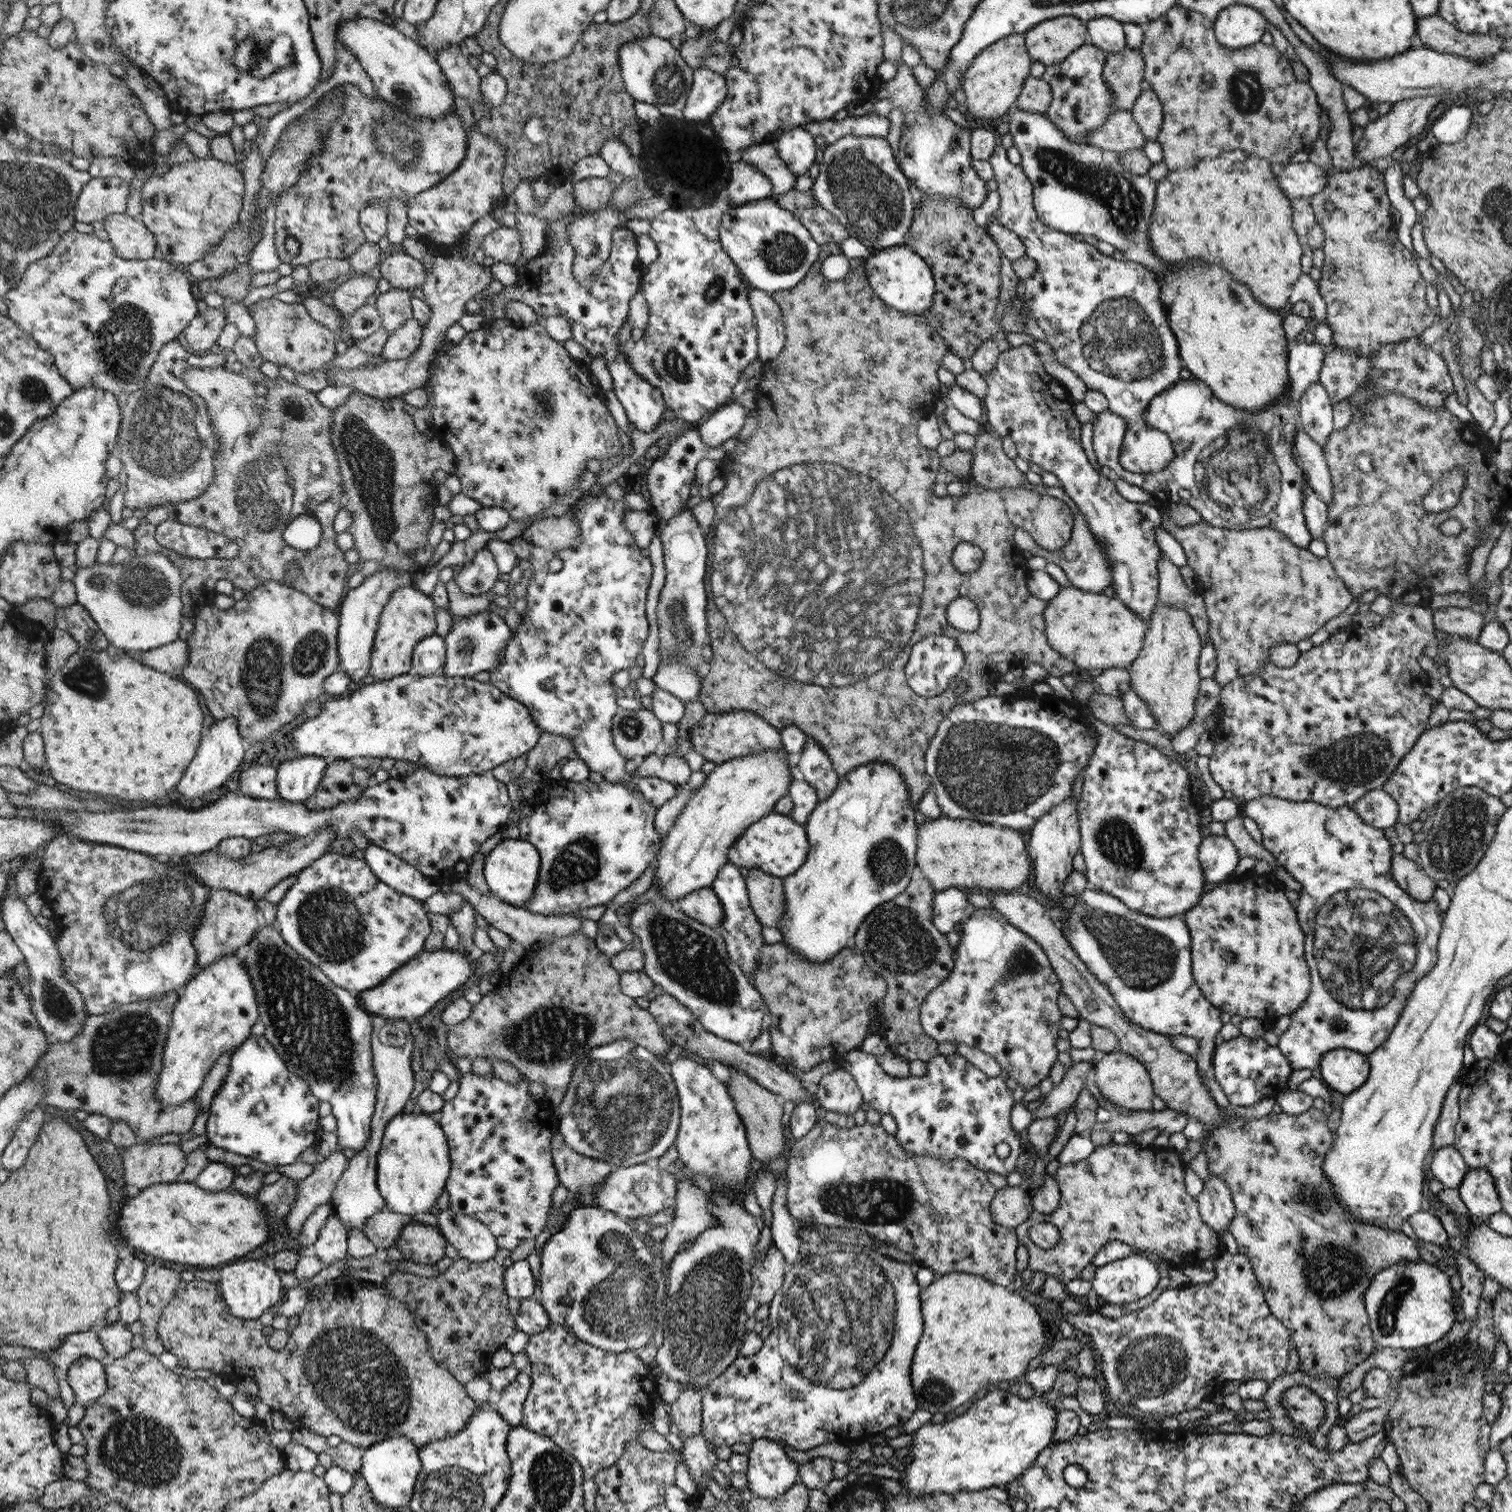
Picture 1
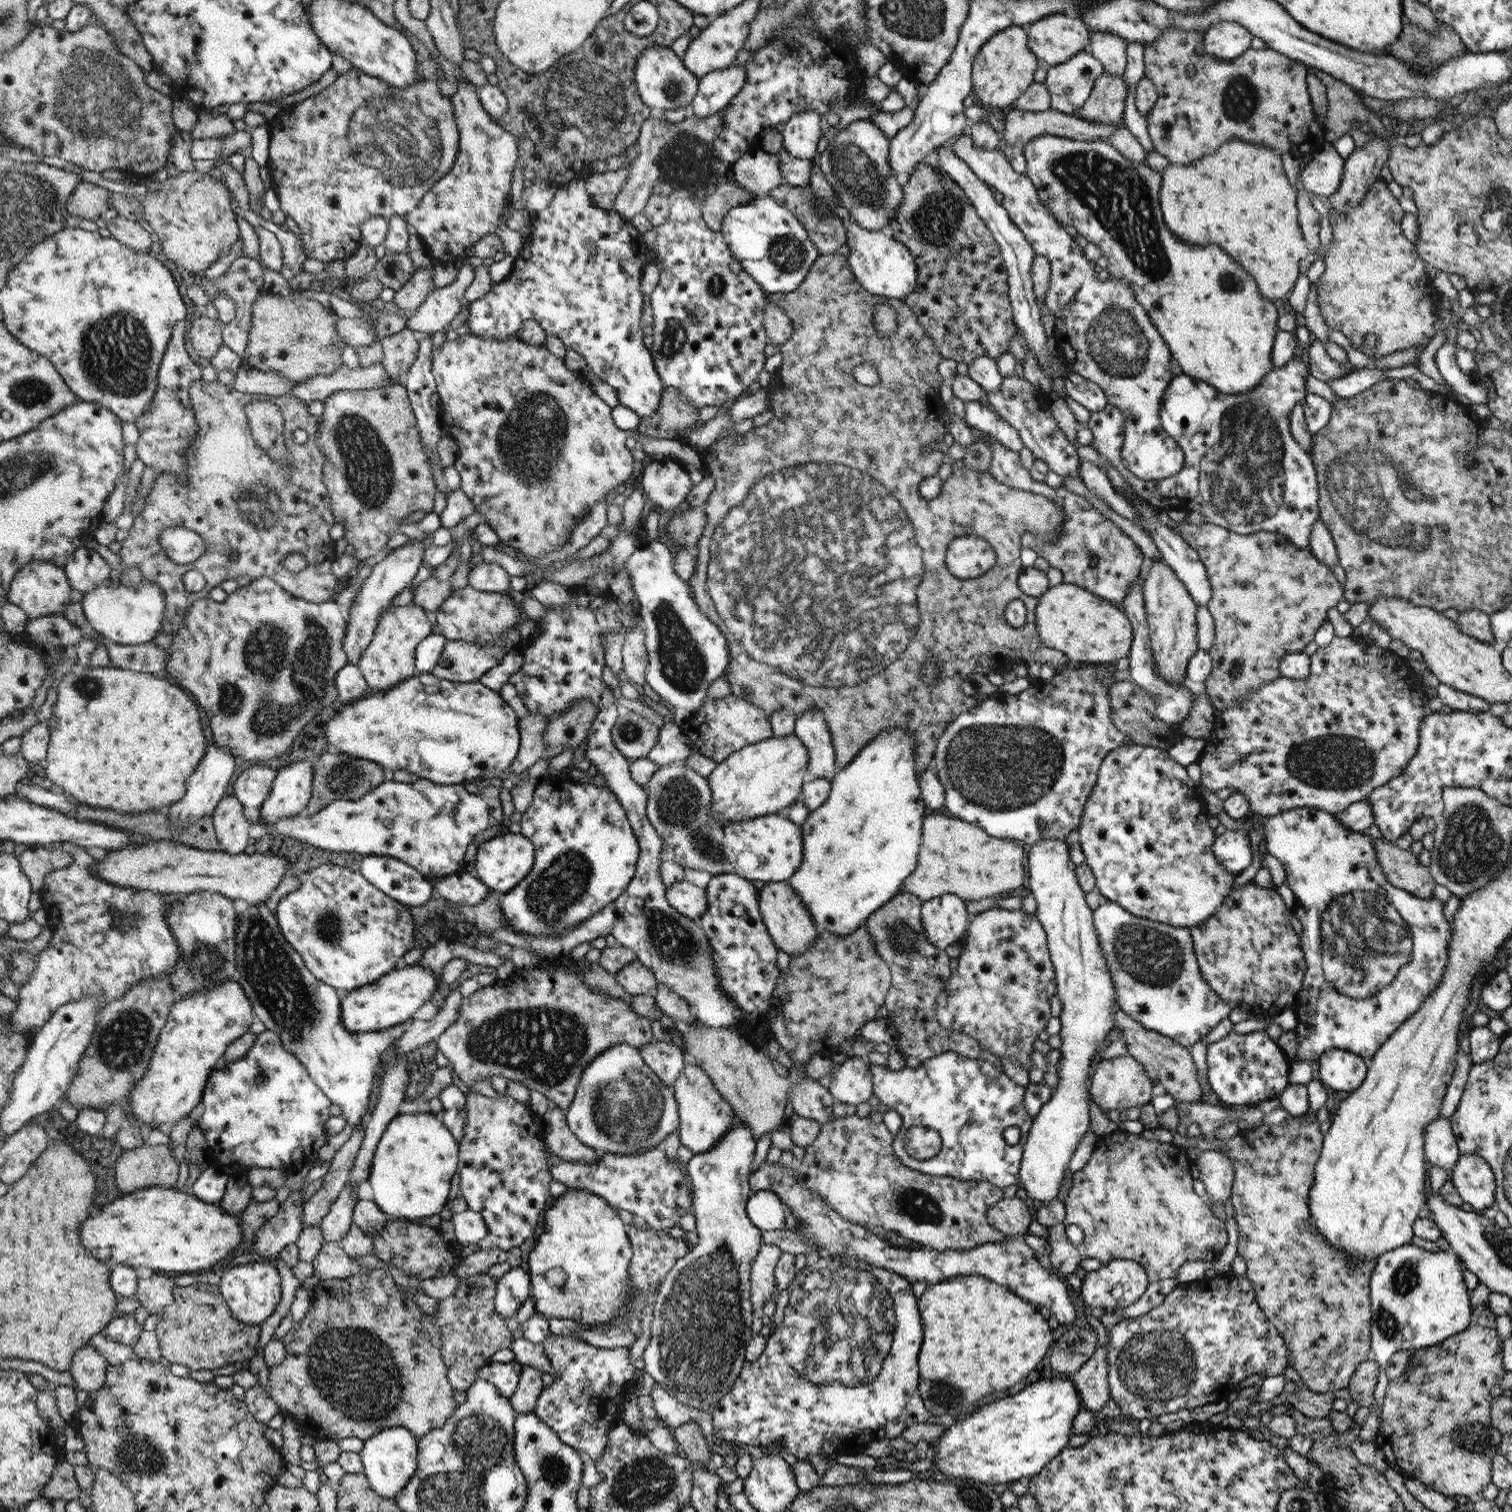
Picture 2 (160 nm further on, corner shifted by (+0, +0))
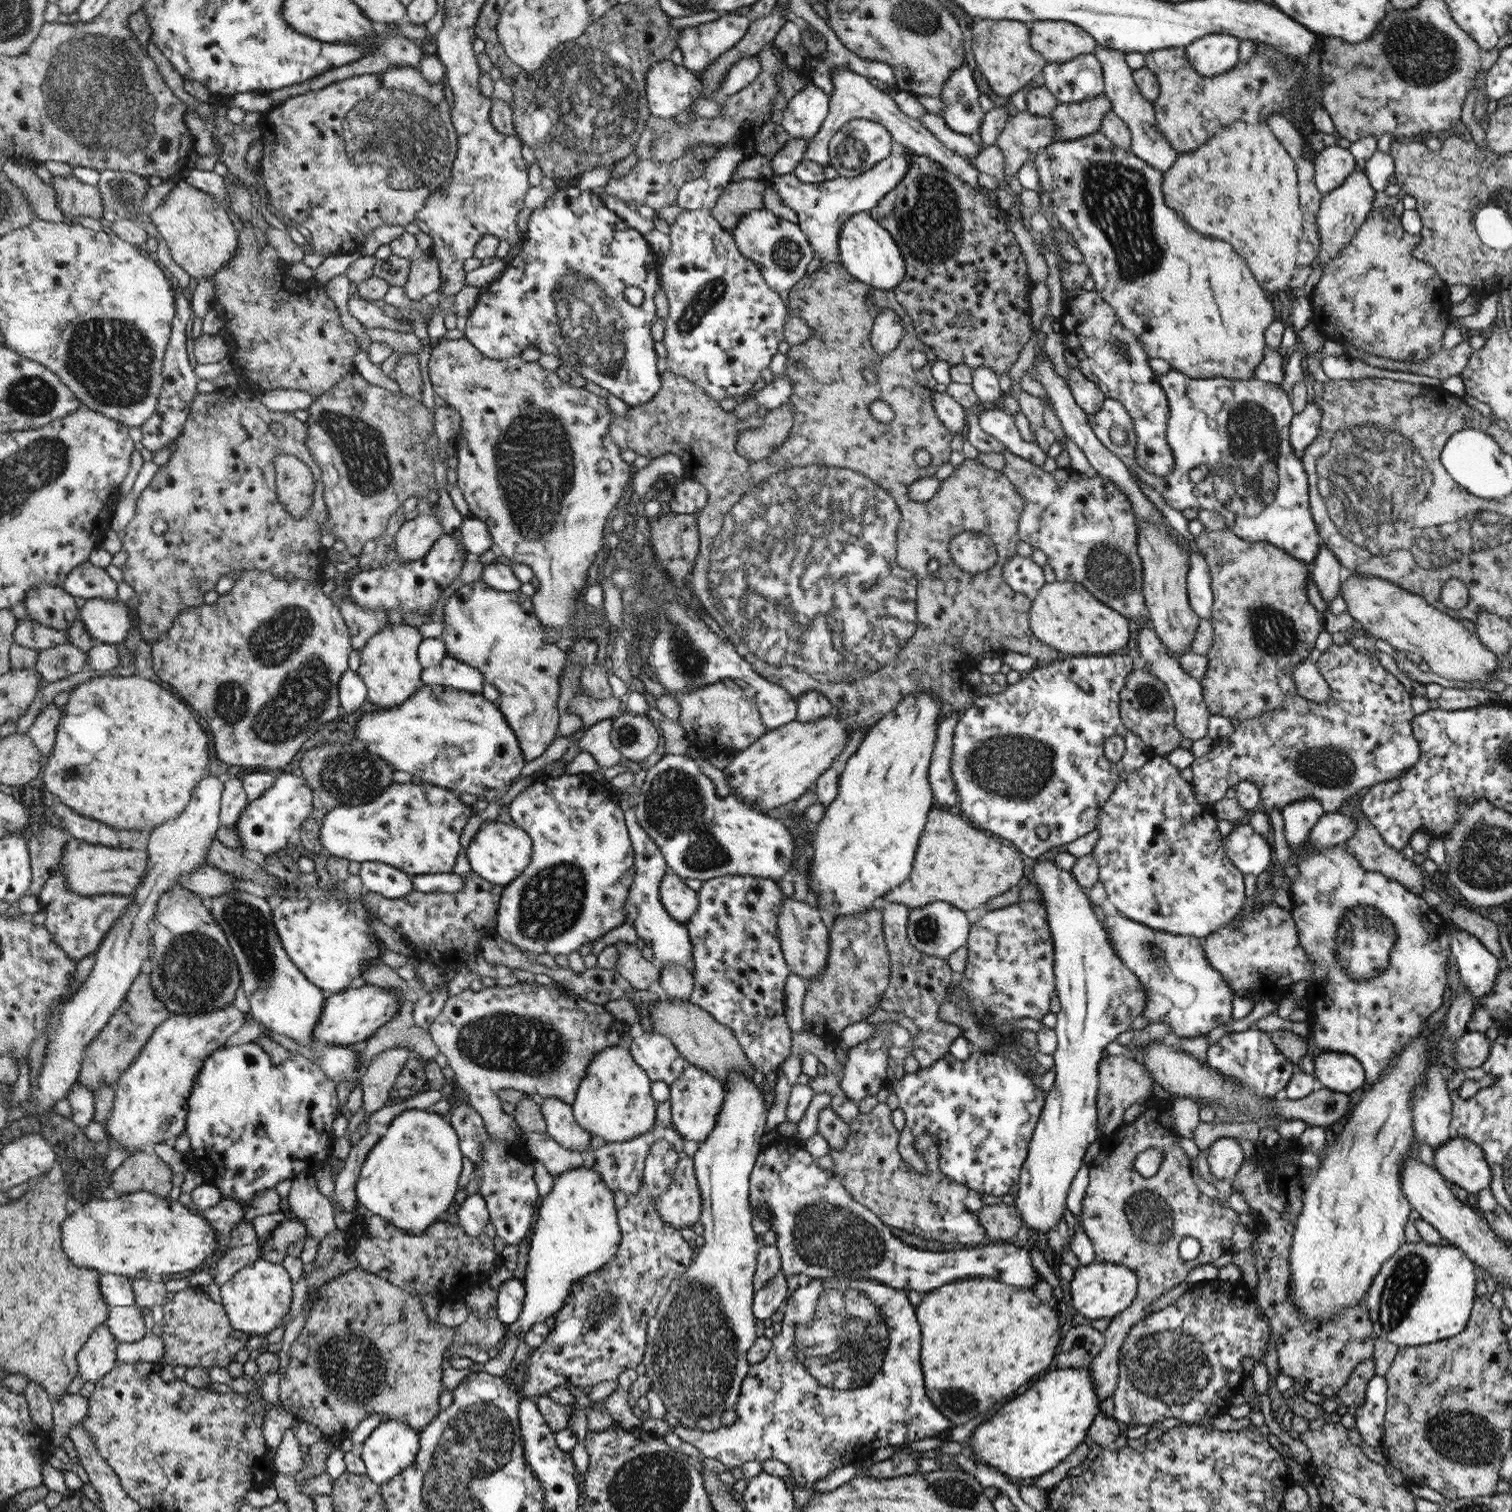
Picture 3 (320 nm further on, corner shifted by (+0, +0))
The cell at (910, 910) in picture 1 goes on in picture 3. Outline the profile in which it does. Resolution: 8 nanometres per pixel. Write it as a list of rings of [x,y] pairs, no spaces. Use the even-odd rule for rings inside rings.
[[[884,901],[879,904],[883,912],[883,928],[886,936],[887,951],[891,959],[891,984],[887,991],[883,992],[879,1007],[886,1011],[904,1012],[908,1018],[912,1018],[920,1028],[920,1033],[914,1041],[914,1049],[910,1055],[914,1056],[921,1068],[932,1066],[942,1056],[950,1052],[952,1042],[962,1036],[960,1027],[938,1018],[938,1009],[945,1000],[945,994],[951,984],[954,973],[948,965],[947,959],[937,956],[928,956],[916,950],[910,944],[907,935],[907,922],[910,908],[905,904]]]

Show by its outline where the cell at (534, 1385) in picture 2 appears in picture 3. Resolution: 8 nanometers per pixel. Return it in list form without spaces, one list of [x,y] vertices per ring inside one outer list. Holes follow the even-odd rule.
[[[660,1139],[652,1145],[642,1171],[640,1192],[630,1195],[628,1203],[620,1210],[623,1240],[620,1240],[616,1256],[607,1262],[607,1265],[599,1268],[599,1271],[583,1276],[579,1283],[571,1288],[571,1295],[567,1296],[566,1303],[555,1317],[556,1321],[544,1344],[530,1351],[527,1383],[523,1388],[517,1389],[520,1399],[530,1398],[534,1401],[540,1395],[546,1396],[557,1386],[571,1384],[580,1390],[590,1391],[596,1384],[616,1380],[621,1372],[627,1368],[636,1369],[643,1362],[647,1350],[648,1321],[655,1316],[670,1283],[678,1280],[692,1262],[692,1248],[682,1237],[681,1231],[673,1227],[672,1223],[664,1222],[652,1206],[654,1196],[664,1195],[668,1185],[672,1184],[677,1164],[679,1153],[671,1142]]]

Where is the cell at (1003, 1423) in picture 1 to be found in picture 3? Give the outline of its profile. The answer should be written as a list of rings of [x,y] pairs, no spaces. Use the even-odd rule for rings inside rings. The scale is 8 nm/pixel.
[[[1087,1367],[1084,1368],[1054,1368],[1045,1375],[1034,1388],[1026,1390],[1022,1396],[1012,1400],[1012,1404],[1004,1404],[996,1418],[992,1416],[980,1428],[972,1433],[969,1447],[978,1459],[978,1462],[995,1468],[1002,1474],[1012,1478],[1037,1478],[1048,1470],[1058,1466],[1062,1460],[1070,1456],[1082,1442],[1088,1441],[1089,1428],[1093,1425],[1100,1411],[1100,1397],[1097,1395],[1095,1384],[1091,1381],[1091,1374]]]

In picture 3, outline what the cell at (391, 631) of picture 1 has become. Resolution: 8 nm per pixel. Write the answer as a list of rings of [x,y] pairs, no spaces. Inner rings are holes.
[[[402,622],[399,625],[387,624],[361,650],[360,666],[356,671],[367,686],[368,702],[378,706],[378,710],[400,707],[424,686],[424,668],[418,655],[419,644],[422,642],[417,626]]]

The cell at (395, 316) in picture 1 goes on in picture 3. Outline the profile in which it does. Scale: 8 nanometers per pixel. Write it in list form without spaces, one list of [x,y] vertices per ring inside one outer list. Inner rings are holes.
[[[432,250],[423,252],[411,260],[407,284],[403,287],[408,300],[424,300],[427,295],[438,291],[441,285],[442,270]]]

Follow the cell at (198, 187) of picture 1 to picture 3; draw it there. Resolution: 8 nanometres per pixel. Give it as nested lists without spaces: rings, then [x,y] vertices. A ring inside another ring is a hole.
[[[180,180],[162,204],[150,214],[152,223],[166,241],[174,262],[190,277],[215,277],[239,248],[239,236],[226,209],[210,194]]]

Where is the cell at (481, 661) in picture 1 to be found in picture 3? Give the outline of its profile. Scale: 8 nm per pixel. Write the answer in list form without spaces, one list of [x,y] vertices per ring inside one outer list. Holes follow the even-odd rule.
[[[449,654],[438,666],[423,669],[422,679],[423,684],[450,686],[456,690],[477,694],[482,693],[485,681],[480,670],[452,658]]]

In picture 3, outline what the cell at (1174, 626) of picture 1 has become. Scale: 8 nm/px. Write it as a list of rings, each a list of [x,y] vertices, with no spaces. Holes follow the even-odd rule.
[[[1137,520],[1139,526],[1137,547],[1143,564],[1143,595],[1147,604],[1150,621],[1154,626],[1158,638],[1171,650],[1172,656],[1178,658],[1182,653],[1189,652],[1196,629],[1201,618],[1192,610],[1189,605],[1187,593],[1187,574],[1189,571],[1189,554],[1171,537],[1172,526],[1159,531],[1150,521]]]

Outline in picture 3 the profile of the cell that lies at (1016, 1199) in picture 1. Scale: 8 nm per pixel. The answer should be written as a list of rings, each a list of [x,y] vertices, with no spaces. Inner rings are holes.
[[[1004,1203],[999,1206],[986,1205],[978,1212],[978,1219],[984,1227],[988,1240],[992,1242],[1012,1238],[1024,1222],[1016,1206]]]

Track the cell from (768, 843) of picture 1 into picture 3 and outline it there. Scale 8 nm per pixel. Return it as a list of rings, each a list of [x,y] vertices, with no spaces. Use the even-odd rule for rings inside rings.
[[[664,755],[664,758],[660,760],[656,765],[646,770],[646,778],[642,782],[639,788],[638,804],[635,807],[635,815],[638,816],[639,824],[643,826],[646,835],[652,838],[652,841],[658,845],[662,856],[667,861],[667,866],[670,871],[678,874],[683,878],[698,878],[703,882],[716,878],[717,876],[724,875],[752,875],[759,877],[772,877],[774,880],[780,879],[785,876],[795,862],[794,860],[794,848],[795,843],[791,834],[791,830],[787,828],[787,824],[782,820],[774,819],[756,811],[756,809],[750,808],[746,803],[743,803],[740,799],[737,799],[734,795],[720,796],[716,792],[716,785],[714,782],[702,774],[700,765],[691,757],[686,755]]]

